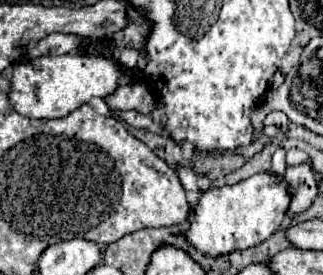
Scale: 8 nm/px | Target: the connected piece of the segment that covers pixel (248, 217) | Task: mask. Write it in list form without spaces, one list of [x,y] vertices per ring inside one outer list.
[[[262,172],[254,174],[234,186],[212,188],[202,194],[194,210],[194,222],[186,232],[190,244],[206,252],[206,256],[222,256],[222,252],[234,252],[234,248],[252,248],[262,240],[268,240],[286,218],[290,206],[288,182],[282,176]]]

